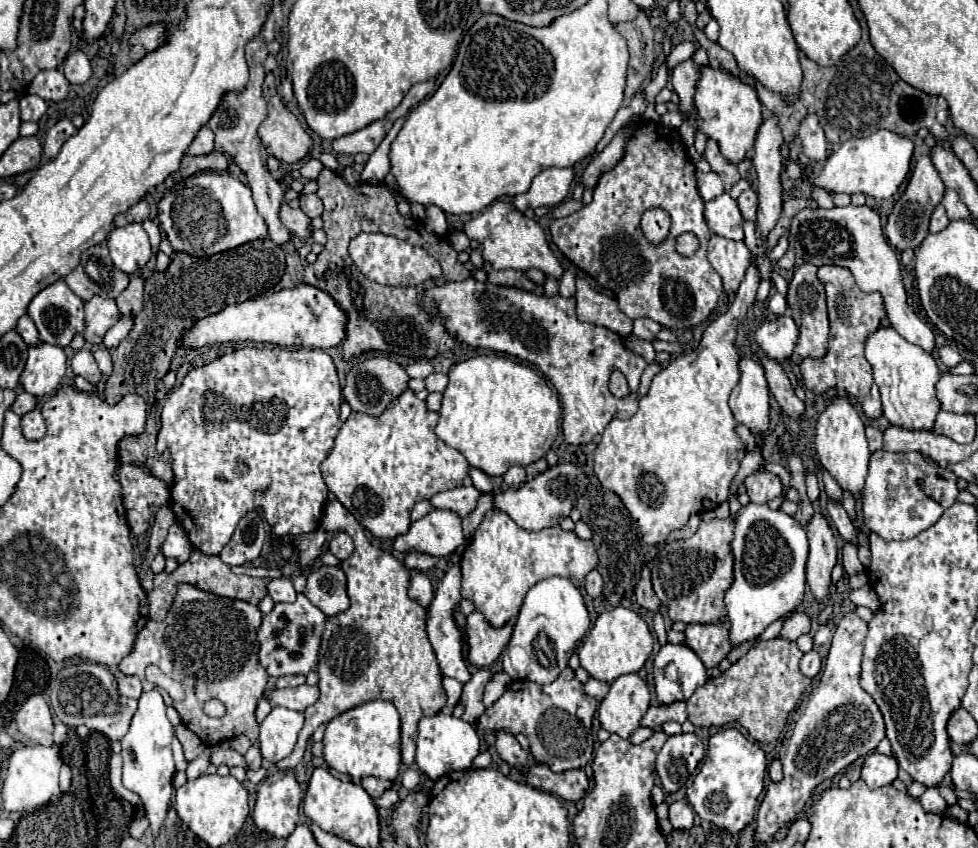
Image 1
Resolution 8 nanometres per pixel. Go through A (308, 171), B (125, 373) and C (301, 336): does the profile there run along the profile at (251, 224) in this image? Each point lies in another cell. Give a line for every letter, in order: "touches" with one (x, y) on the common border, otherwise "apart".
A: apart
B: touches (222, 251)
C: apart

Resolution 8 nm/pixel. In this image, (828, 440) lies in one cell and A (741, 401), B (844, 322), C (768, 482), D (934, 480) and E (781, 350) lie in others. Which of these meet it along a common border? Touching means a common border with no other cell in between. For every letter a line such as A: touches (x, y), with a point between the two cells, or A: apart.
A: apart
B: touches (848, 396)
C: apart
D: touches (866, 474)
E: apart

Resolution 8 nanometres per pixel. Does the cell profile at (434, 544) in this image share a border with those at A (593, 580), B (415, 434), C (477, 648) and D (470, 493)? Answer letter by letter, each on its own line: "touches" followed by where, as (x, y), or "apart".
A: apart
B: touches (402, 534)
C: apart
D: touches (449, 510)

